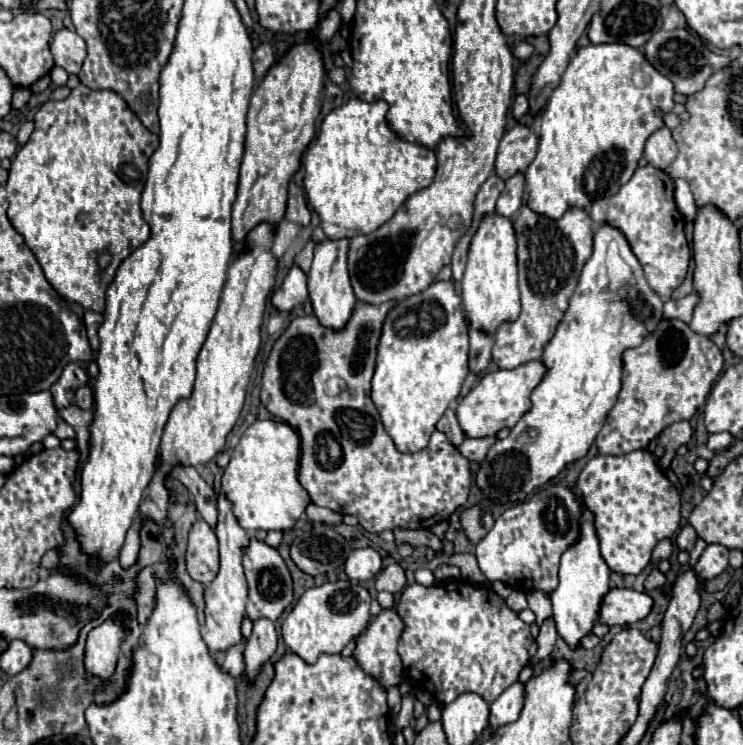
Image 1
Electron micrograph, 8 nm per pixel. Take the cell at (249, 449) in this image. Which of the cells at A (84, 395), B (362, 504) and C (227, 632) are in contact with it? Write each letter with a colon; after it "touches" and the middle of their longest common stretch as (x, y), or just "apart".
A: apart
B: touches (299, 456)
C: touches (233, 513)

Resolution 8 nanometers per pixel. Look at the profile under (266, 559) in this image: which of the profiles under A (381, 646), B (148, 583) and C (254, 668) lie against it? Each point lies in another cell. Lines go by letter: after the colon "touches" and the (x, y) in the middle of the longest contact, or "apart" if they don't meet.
A: apart
B: apart
C: touches (265, 617)

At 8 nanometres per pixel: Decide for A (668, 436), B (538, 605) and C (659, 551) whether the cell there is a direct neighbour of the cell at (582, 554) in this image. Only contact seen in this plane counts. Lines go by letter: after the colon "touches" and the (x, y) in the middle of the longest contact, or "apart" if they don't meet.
A: apart
B: touches (551, 605)
C: apart

